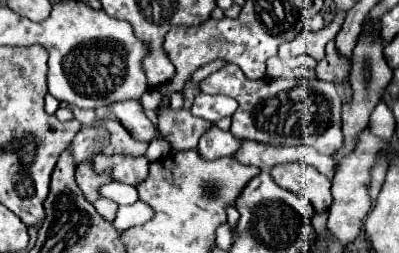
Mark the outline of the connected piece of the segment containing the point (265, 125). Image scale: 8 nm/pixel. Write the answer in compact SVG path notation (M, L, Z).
M226 65L224 69L212 73L202 83L202 93L222 93L238 101L238 109L232 117L230 133L236 139L258 141L266 145L308 145L324 155L334 155L344 143L340 131L340 105L342 97L332 83L318 79L312 81L250 81L236 65Z

